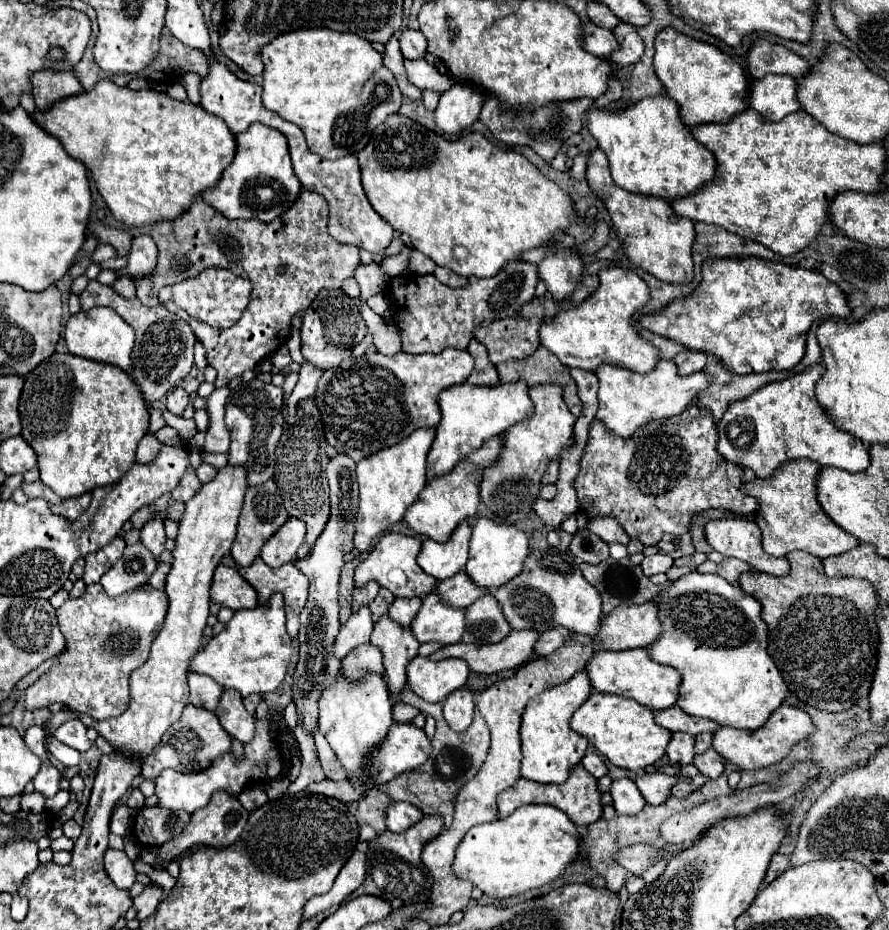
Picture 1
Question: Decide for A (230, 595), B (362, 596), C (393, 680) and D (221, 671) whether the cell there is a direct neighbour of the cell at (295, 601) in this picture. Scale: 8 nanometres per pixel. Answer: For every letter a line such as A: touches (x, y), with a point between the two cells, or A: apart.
A: touches (249, 583)
B: apart
C: apart
D: touches (284, 611)

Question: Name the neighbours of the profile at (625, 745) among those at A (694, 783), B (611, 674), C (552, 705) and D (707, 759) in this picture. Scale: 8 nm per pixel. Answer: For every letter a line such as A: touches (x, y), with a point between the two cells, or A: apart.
A: apart
B: touches (624, 696)
C: touches (572, 717)
D: apart

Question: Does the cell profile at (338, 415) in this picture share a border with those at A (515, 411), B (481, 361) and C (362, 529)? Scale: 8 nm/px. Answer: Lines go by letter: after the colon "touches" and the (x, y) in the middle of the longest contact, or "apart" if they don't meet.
A: touches (438, 401)
B: touches (473, 364)
C: touches (395, 444)

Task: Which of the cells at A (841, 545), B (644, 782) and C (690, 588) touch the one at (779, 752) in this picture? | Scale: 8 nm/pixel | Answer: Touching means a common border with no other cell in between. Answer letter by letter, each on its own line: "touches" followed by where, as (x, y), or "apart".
A: apart
B: apart
C: touches (757, 728)

